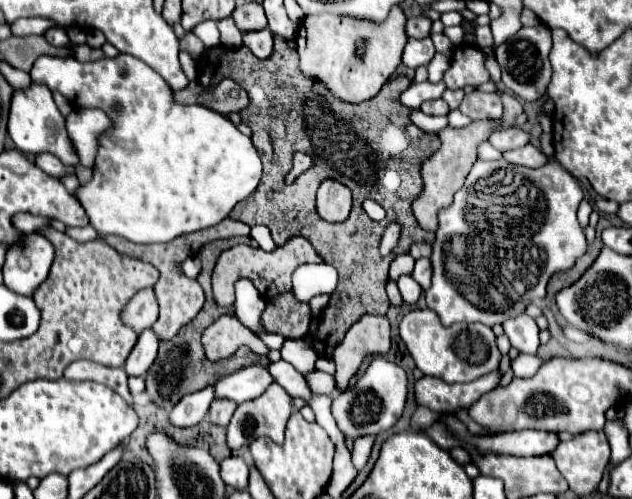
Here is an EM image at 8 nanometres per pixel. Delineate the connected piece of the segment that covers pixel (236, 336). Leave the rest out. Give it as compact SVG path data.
M223 315L215 323L211 323L203 335L201 345L205 349L207 359L221 361L231 357L241 345L247 345L251 351L265 355L269 349L263 341L257 341L255 333L243 327L233 315Z

